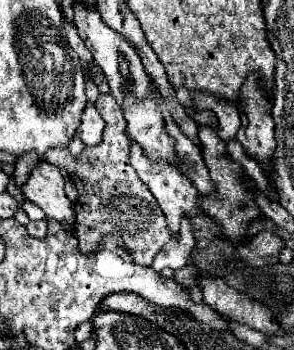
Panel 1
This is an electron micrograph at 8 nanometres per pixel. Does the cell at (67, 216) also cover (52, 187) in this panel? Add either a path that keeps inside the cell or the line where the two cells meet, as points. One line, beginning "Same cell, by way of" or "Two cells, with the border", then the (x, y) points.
Same cell, by way of (56, 203)

